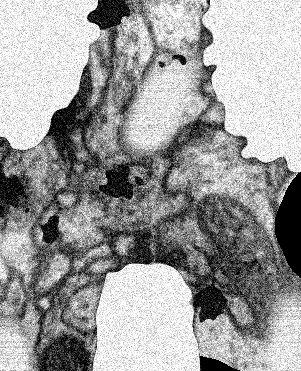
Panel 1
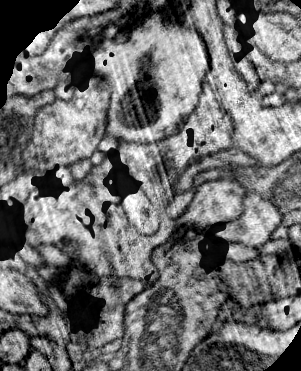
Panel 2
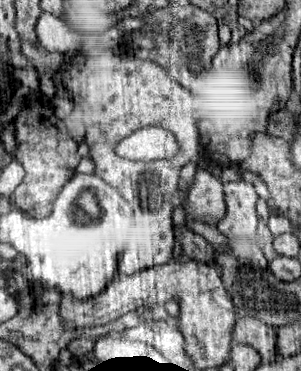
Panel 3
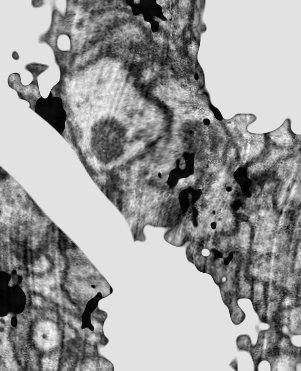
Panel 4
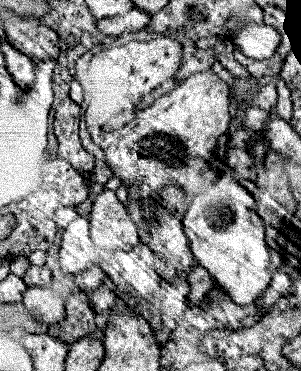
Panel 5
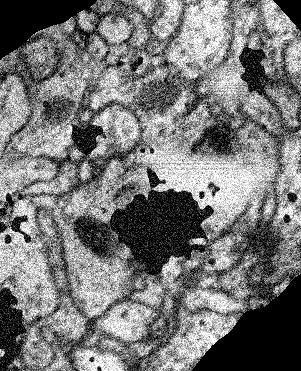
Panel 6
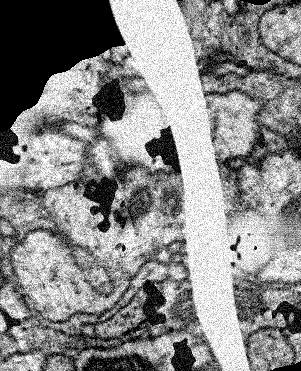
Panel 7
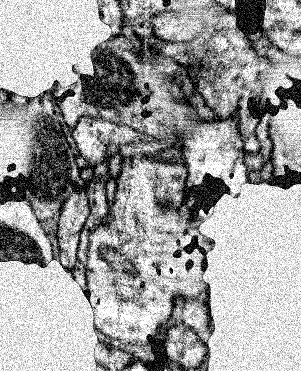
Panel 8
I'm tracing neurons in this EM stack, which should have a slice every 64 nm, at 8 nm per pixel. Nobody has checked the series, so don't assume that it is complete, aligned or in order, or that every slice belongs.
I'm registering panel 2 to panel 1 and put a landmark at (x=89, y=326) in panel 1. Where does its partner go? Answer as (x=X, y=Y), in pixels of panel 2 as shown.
(x=2, y=307)

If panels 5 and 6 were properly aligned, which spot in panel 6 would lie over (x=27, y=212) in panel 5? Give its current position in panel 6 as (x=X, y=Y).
(x=46, y=87)

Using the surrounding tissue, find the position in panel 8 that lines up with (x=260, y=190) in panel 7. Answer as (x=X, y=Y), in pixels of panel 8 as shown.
(x=149, y=123)

